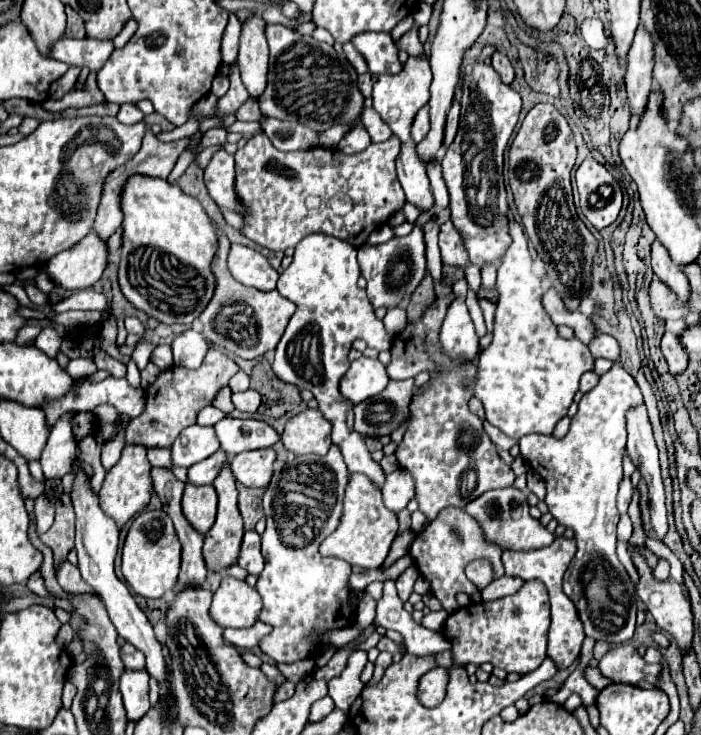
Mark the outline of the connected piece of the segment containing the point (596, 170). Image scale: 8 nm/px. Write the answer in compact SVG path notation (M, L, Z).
M588 156L576 170L576 184L582 214L596 230L616 222L622 208L622 190L600 162Z

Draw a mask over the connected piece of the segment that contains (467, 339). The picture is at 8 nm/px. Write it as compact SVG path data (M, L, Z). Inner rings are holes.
M462 279L454 282L451 288L456 294L456 300L452 302L452 306L450 306L448 314L446 314L446 320L442 324L442 330L440 330L442 348L452 358L458 358L458 356L476 358L478 336L474 332L472 318L468 314L466 304L464 304L466 302L468 284L465 279Z

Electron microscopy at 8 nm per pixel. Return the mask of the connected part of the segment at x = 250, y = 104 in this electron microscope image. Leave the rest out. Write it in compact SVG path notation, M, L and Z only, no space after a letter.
M249 98L235 114L239 121L260 121L262 114L259 109L258 101L254 98Z

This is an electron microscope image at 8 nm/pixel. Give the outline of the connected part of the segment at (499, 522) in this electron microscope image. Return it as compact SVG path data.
M514 486L502 488L502 490L490 490L484 492L476 502L470 502L464 508L472 518L476 518L482 524L482 530L490 542L496 542L504 546L506 550L532 550L532 548L542 548L550 546L554 542L554 534L548 532L544 526L540 526L538 520L534 520L528 514L528 500L526 494L516 490Z

